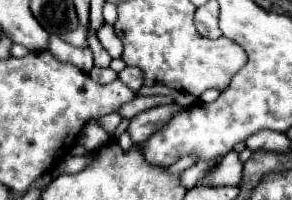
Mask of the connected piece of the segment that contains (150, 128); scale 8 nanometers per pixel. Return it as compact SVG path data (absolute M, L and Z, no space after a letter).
M170 103L170 105L160 105L154 109L142 111L136 117L132 117L130 127L128 127L128 133L132 135L132 143L138 145L142 143L142 139L150 139L150 135L154 135L154 131L158 131L162 123L168 123L182 109L184 107L178 103Z

